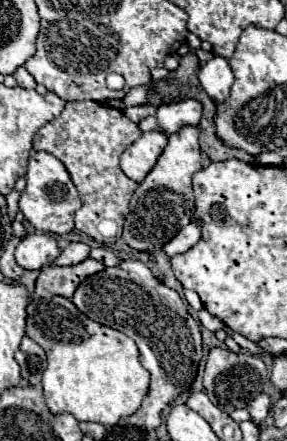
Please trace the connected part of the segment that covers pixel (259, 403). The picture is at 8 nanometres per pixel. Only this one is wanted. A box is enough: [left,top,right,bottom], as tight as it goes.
[246,393,270,423]

